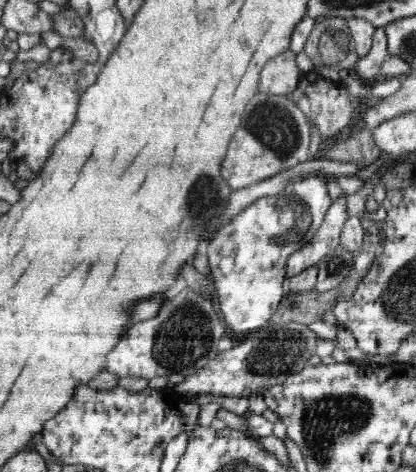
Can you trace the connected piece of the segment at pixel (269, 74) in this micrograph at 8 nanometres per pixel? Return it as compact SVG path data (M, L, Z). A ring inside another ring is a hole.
M285 50L270 59L259 75L257 91L269 95L286 95L291 93L302 79L302 71L297 66L295 52Z

